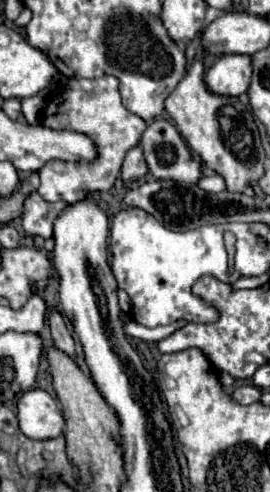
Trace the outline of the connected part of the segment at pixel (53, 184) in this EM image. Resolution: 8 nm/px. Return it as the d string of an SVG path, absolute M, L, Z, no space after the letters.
M102 76L102 78L96 78L96 80L68 80L68 84L52 96L52 100L48 100L46 108L44 108L44 114L42 114L42 124L48 126L48 128L56 128L56 130L74 130L74 132L84 132L88 134L94 144L96 144L96 150L98 150L98 156L94 162L90 164L76 164L76 162L60 162L60 160L50 160L48 164L44 164L40 168L40 188L38 188L38 194L46 200L46 202L58 202L58 200L64 200L64 202L76 202L76 200L82 200L84 196L88 196L88 192L104 192L104 190L110 190L116 176L120 174L120 166L122 166L122 160L124 160L124 154L134 148L138 142L140 142L140 136L146 128L146 122L128 112L122 104L122 98L120 98L120 90L118 90L120 82L116 80L116 76Z

